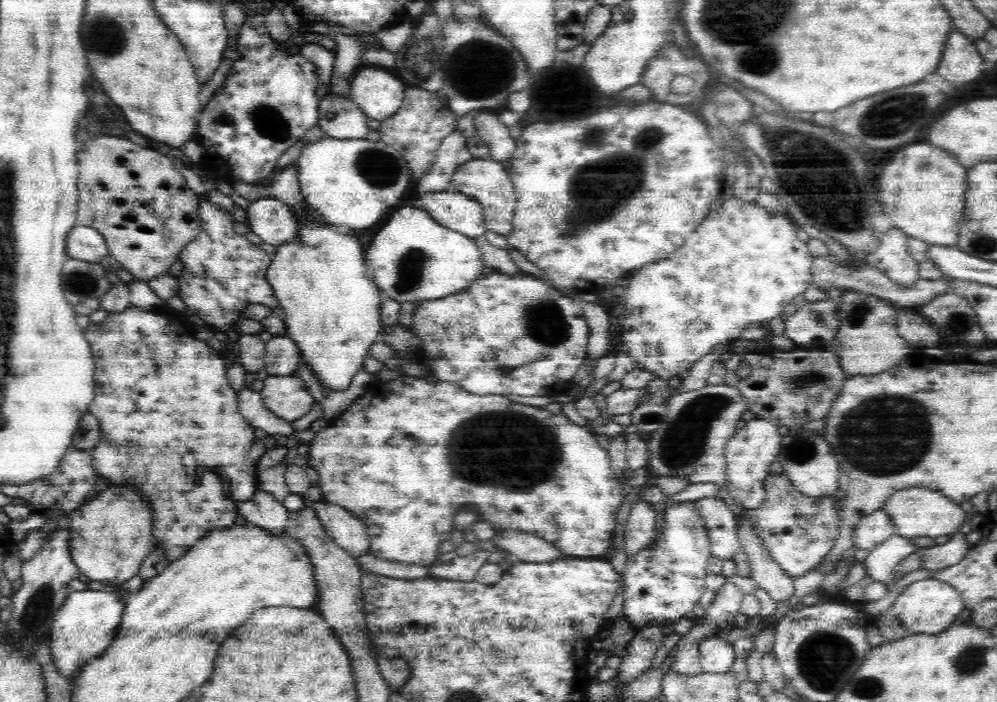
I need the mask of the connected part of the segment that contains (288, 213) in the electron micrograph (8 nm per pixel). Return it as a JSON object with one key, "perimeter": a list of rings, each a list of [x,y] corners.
{"perimeter":[[[263,197],[247,206],[249,230],[262,238],[263,242],[280,246],[293,244],[299,237],[298,219],[290,207],[273,197]]]}

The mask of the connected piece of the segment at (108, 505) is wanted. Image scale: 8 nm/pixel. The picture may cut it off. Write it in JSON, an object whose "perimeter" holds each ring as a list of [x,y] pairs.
{"perimeter":[[[100,486],[95,495],[68,515],[69,551],[78,570],[90,580],[122,584],[138,575],[142,561],[154,550],[154,511],[142,491],[130,486]]]}

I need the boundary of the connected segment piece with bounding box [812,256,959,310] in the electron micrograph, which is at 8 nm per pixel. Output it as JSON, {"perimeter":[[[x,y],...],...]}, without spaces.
{"perimeter":[[[814,256],[812,260],[813,286],[817,286],[824,291],[828,291],[830,288],[837,288],[842,291],[862,291],[889,301],[900,309],[910,310],[934,300],[939,294],[952,293],[959,290],[959,284],[956,281],[952,281],[952,279],[948,279],[948,277],[936,280],[918,279],[913,285],[906,286],[894,282],[886,273],[870,265],[862,267],[861,270],[852,270],[852,268],[839,265],[838,262],[828,261],[825,257],[816,258]]]}

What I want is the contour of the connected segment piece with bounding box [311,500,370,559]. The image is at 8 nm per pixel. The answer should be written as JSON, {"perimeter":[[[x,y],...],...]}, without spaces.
{"perimeter":[[[323,500],[311,506],[326,535],[354,558],[369,552],[370,536],[367,525],[350,511]]]}

